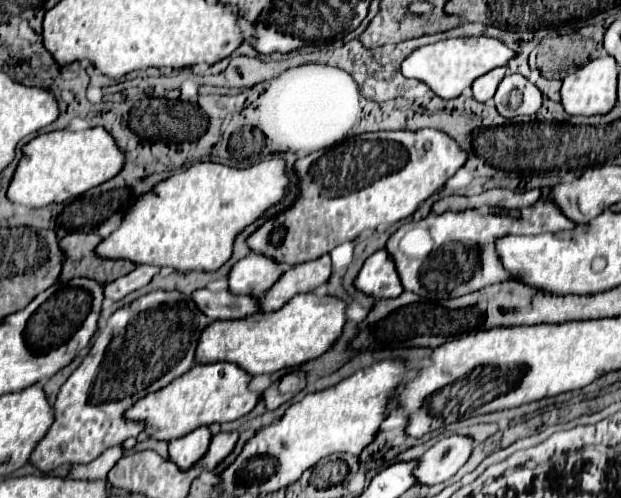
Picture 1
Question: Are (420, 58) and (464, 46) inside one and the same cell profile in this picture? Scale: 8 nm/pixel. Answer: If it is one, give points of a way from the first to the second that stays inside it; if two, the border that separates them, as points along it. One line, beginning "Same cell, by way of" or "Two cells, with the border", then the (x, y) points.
Same cell, by way of (443, 58)

